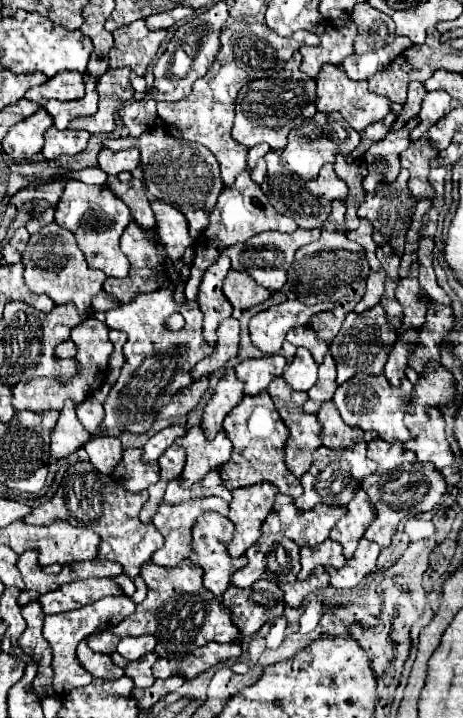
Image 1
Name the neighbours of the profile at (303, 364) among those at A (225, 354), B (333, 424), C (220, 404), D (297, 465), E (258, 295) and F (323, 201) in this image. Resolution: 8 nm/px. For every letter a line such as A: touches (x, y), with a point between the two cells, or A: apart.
A: apart
B: apart
C: apart
D: touches (292, 387)
E: apart
F: apart

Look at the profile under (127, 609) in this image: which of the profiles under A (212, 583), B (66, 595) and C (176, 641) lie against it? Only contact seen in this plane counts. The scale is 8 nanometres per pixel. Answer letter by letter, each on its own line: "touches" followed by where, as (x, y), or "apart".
A: apart
B: touches (62, 612)
C: touches (111, 627)

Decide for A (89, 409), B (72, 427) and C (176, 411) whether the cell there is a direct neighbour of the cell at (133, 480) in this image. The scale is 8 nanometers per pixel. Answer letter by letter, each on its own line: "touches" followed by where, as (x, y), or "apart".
A: apart
B: apart
C: apart

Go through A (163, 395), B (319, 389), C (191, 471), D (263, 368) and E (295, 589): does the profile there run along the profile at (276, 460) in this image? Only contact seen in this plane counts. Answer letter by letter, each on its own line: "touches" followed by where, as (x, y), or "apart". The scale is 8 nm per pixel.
A: apart
B: apart
C: touches (231, 448)
D: touches (254, 395)
E: apart

